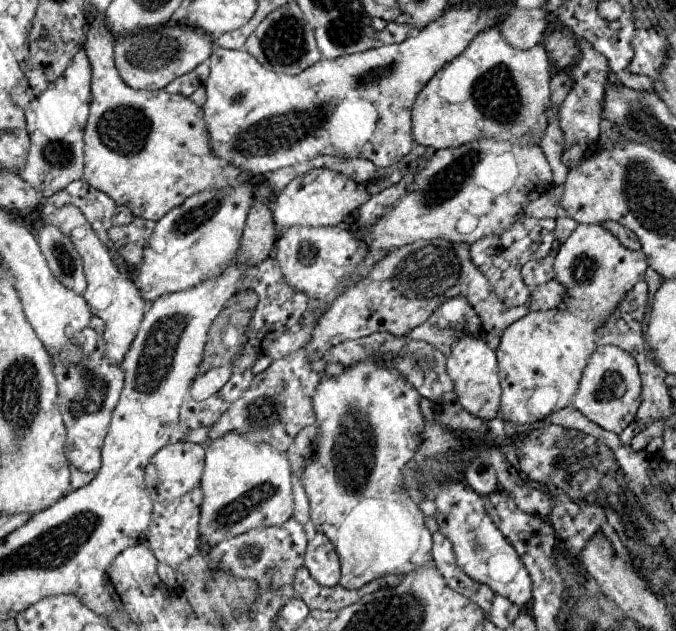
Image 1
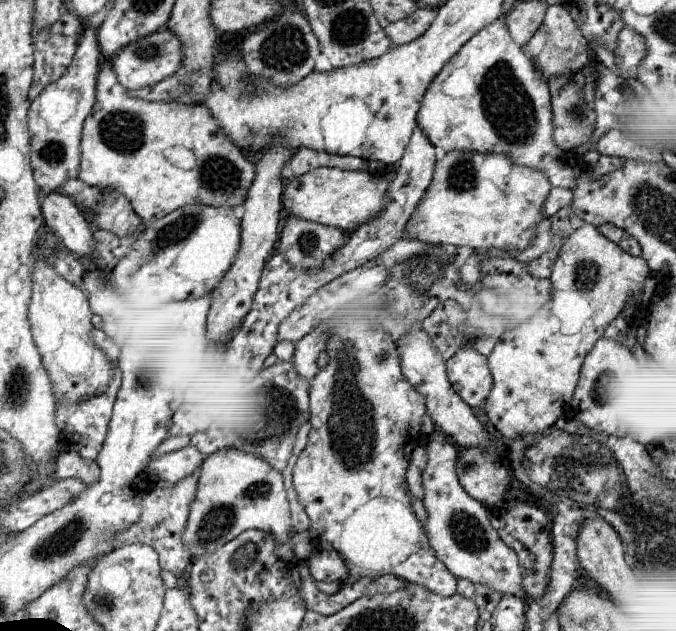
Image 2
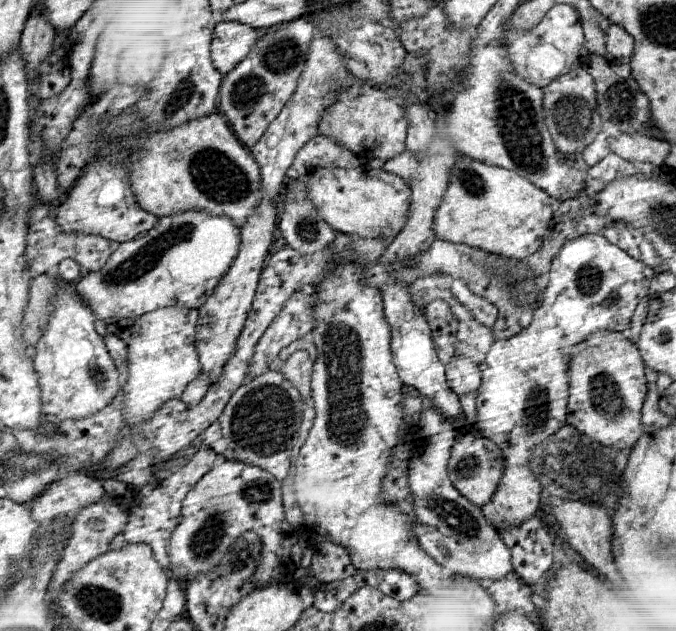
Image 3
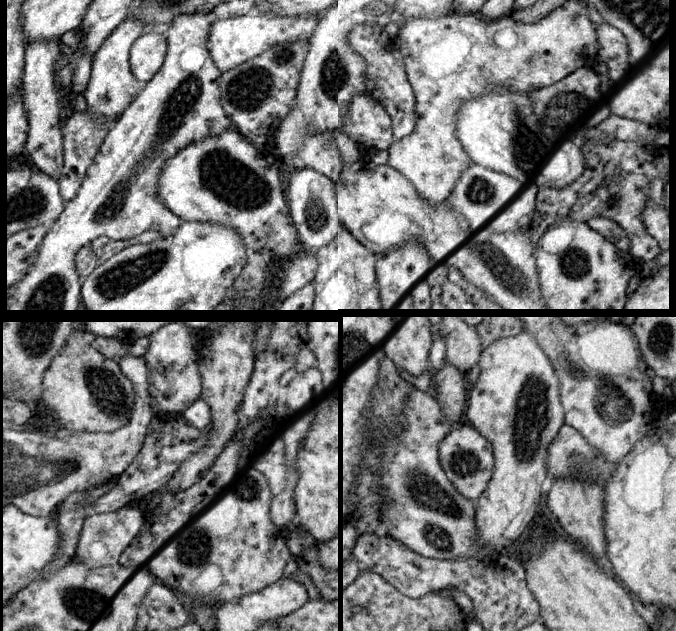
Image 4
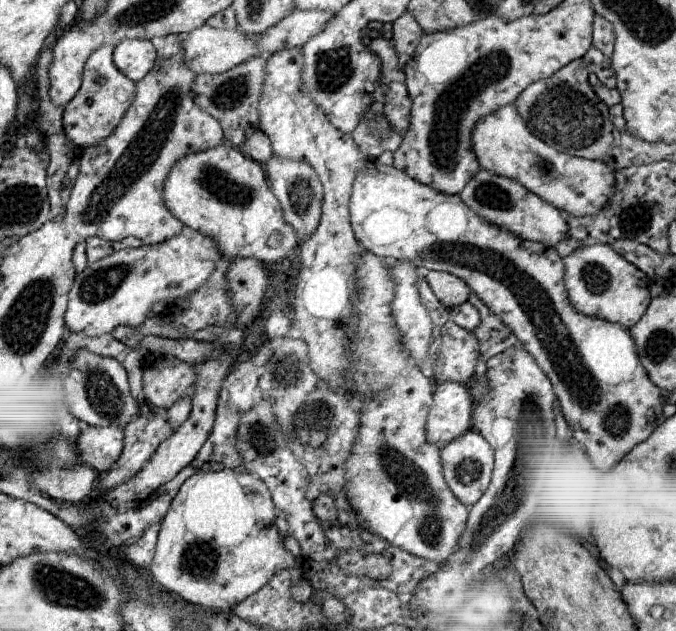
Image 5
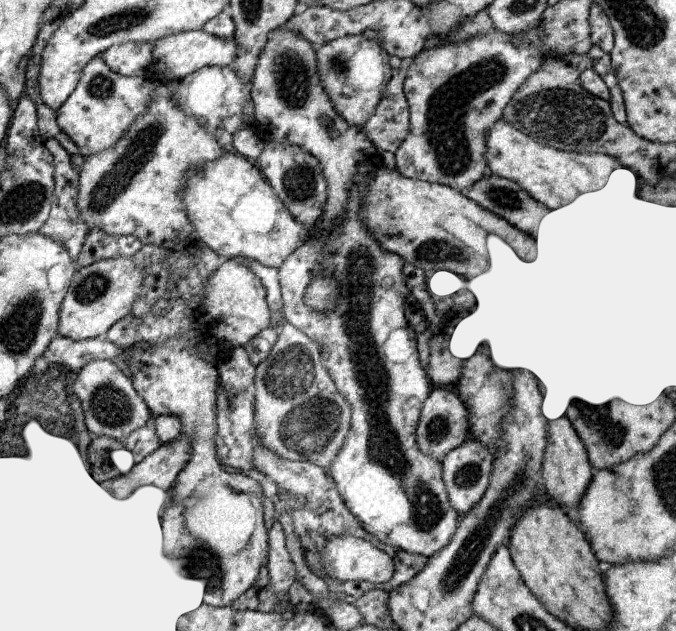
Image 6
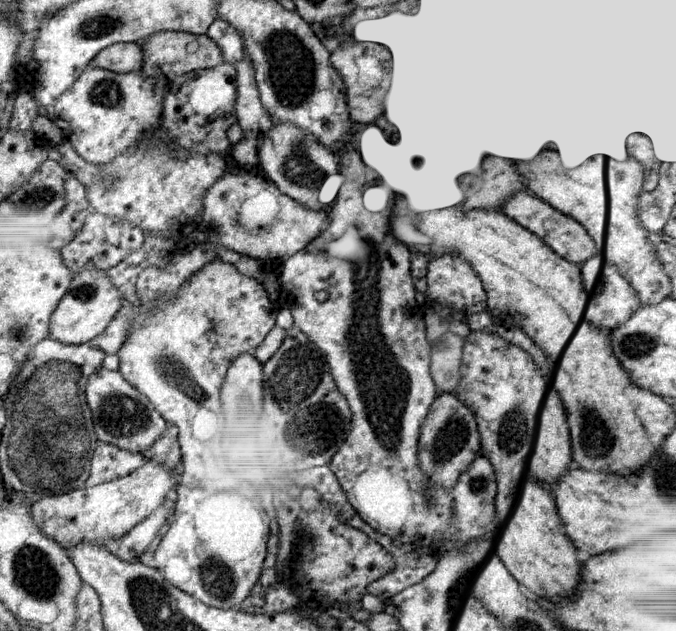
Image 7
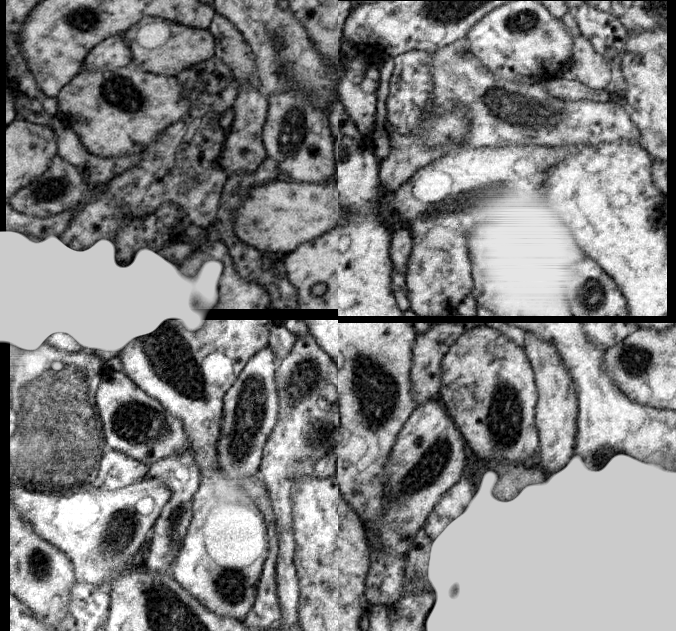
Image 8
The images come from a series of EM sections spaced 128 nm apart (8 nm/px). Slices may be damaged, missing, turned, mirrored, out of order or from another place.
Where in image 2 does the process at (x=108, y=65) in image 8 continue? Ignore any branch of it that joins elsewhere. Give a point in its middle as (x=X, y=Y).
(x=153, y=59)

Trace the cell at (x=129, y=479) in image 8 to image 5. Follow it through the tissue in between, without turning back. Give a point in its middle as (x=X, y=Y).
(x=101, y=448)

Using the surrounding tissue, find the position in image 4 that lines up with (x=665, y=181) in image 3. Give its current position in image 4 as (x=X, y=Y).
(x=646, y=163)

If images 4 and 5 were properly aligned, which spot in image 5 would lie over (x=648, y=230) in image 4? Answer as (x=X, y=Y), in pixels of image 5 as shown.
(x=665, y=246)

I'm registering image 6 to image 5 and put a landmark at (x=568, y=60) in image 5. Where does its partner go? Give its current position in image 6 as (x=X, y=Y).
(x=568, y=60)

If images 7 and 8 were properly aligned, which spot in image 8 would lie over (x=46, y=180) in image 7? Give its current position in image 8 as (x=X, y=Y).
(x=50, y=173)

